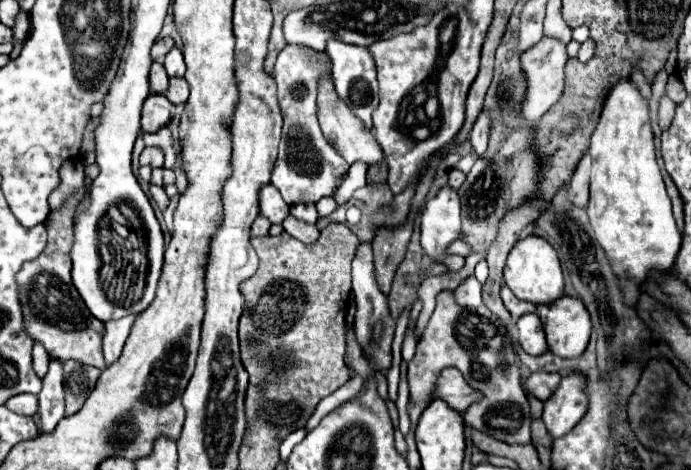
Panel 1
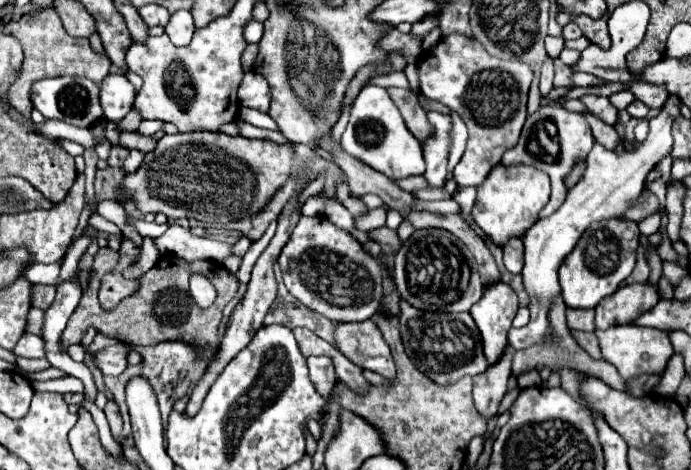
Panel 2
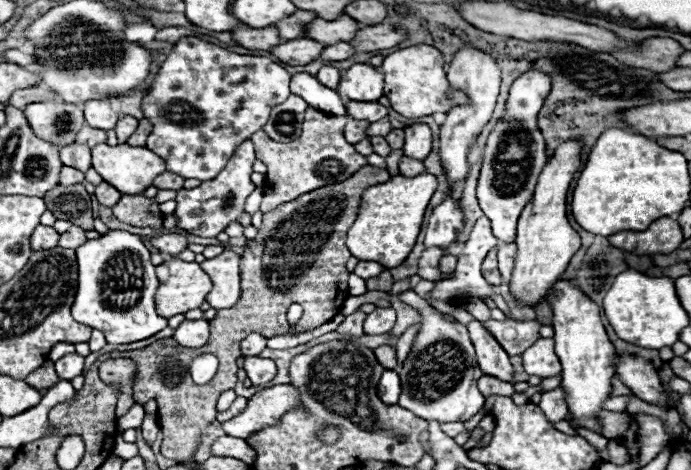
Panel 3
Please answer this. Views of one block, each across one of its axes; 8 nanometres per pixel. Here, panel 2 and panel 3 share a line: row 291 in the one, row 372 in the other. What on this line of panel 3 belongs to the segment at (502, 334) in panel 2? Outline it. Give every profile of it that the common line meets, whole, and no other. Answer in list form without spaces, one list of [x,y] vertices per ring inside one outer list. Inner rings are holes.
[[[478,320],[468,322],[468,332],[470,332],[472,344],[476,348],[476,356],[478,356],[478,364],[482,368],[482,372],[488,376],[498,376],[500,380],[508,382],[514,374],[514,368],[512,368],[504,348],[500,348],[496,338]]]

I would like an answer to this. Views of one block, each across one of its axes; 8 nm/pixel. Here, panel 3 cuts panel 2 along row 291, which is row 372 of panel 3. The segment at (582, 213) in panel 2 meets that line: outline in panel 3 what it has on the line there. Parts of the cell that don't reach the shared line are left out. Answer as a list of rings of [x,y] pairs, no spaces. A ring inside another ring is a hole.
[[[540,338],[534,346],[530,346],[522,354],[522,364],[530,376],[540,376],[540,378],[558,376],[562,370],[558,356],[554,354],[554,340],[552,338]]]

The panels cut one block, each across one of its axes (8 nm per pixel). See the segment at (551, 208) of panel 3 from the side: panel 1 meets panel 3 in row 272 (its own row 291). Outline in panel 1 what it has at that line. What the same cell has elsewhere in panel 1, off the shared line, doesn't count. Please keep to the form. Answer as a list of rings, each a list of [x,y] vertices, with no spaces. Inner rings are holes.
[[[530,234],[514,244],[504,266],[504,284],[520,298],[534,304],[554,302],[564,294],[564,274],[556,250],[540,236]]]

